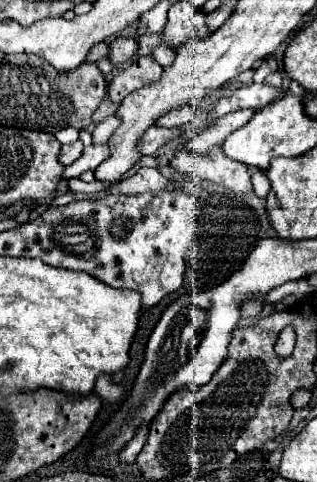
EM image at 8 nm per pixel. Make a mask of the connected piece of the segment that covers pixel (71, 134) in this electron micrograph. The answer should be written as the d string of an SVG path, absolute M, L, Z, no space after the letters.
M64 127L64 129L56 131L56 139L58 139L62 145L68 145L68 143L78 141L78 133L80 133L80 129L76 129L76 127Z

